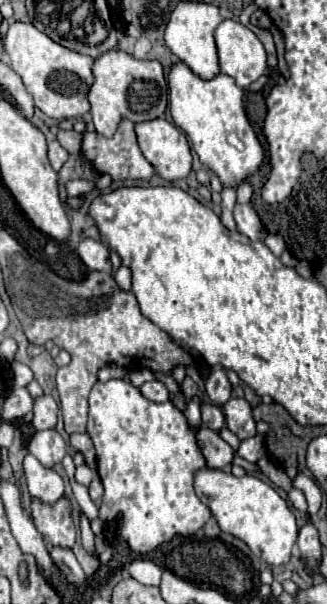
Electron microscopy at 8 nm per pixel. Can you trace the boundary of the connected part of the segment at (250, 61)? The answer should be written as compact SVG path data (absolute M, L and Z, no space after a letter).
M223 20L215 30L219 68L247 88L267 68L267 56L261 40L239 20Z

